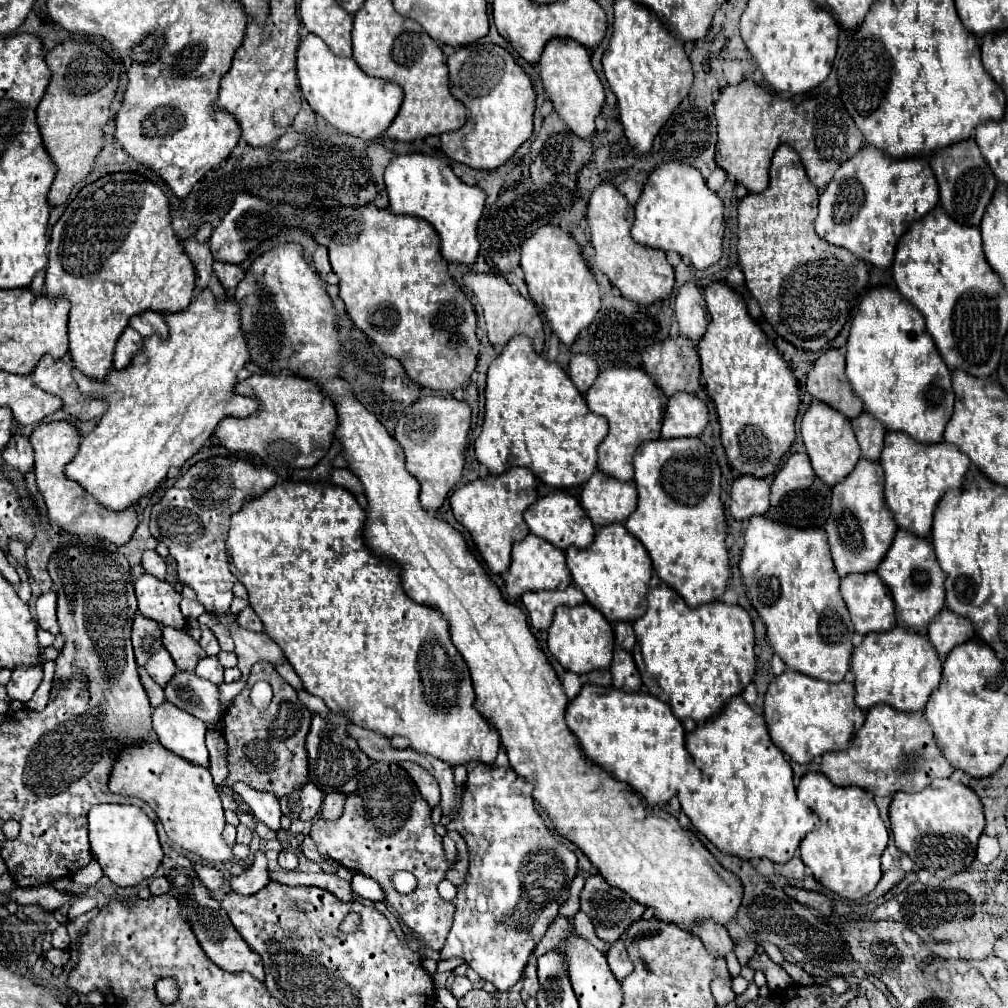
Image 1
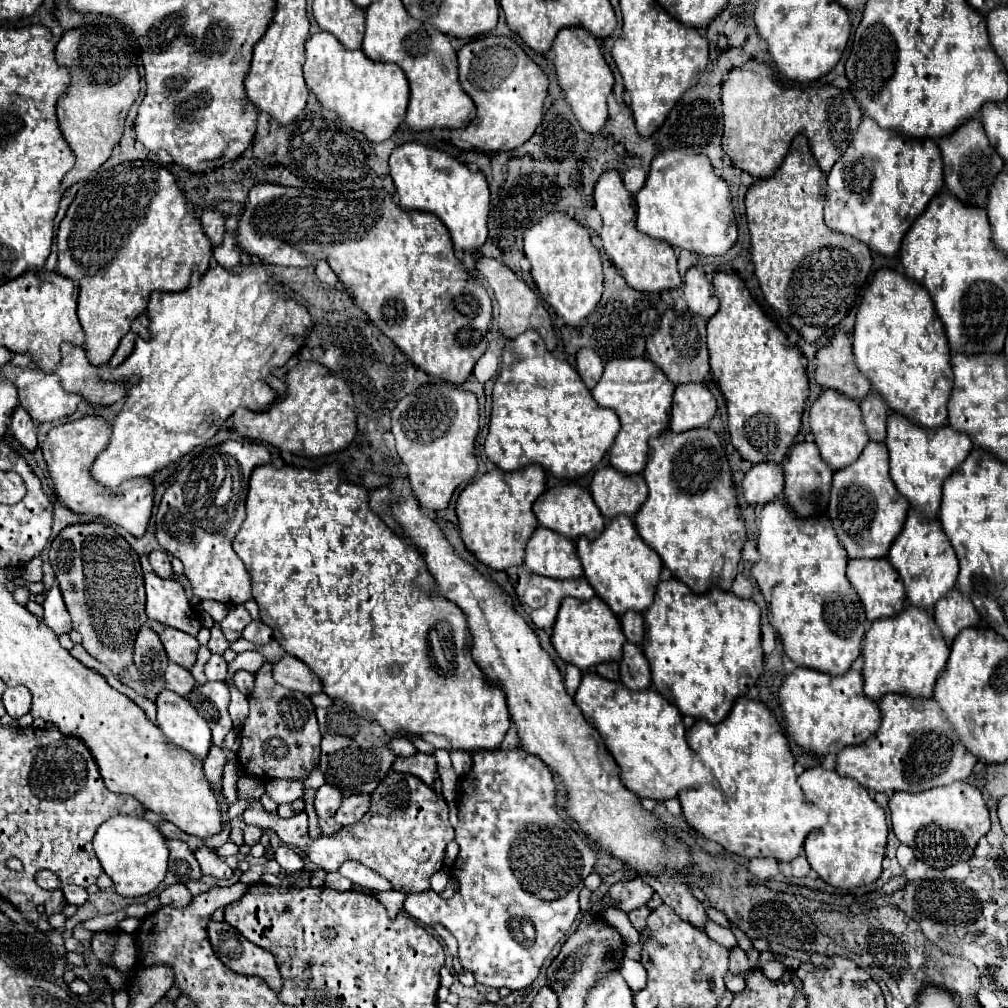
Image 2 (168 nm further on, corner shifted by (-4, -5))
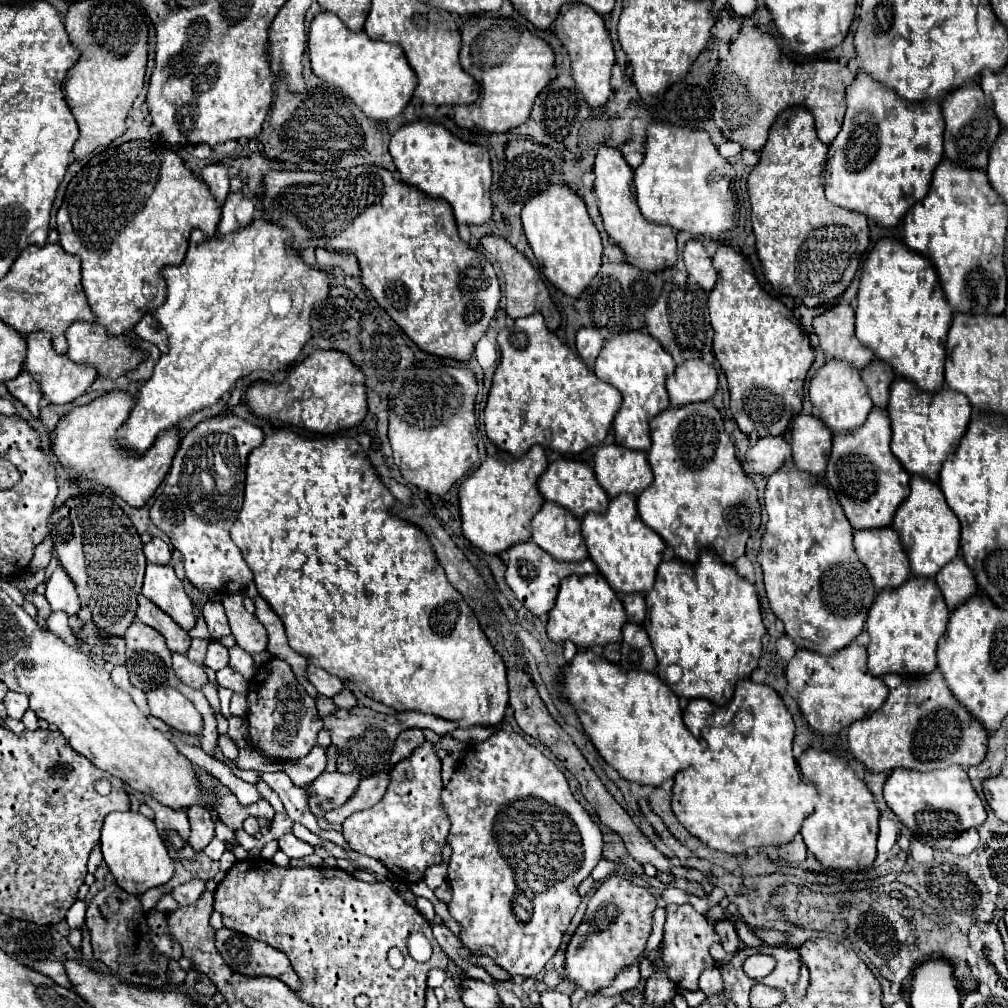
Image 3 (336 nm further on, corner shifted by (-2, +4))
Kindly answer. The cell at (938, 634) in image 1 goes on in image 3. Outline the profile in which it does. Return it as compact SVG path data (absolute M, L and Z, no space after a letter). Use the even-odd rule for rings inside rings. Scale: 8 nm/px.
M957 556L951 560L937 576L937 586L941 588L941 594L945 598L947 608L953 612L961 604L965 604L973 594L977 594L977 584L973 580L973 572L967 568L967 564Z

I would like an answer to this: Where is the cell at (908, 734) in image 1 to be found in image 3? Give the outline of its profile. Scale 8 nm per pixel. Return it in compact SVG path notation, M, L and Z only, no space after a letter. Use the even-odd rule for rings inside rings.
M939 670L925 676L925 680L883 676L883 682L889 688L885 704L849 728L847 742L855 760L863 762L873 774L889 774L897 768L933 772L953 764L969 768L983 762L987 732L953 700Z

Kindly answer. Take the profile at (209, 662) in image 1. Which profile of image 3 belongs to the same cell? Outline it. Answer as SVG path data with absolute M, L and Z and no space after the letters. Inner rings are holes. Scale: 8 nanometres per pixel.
M213 640L213 642L209 644L207 656L205 656L205 666L217 672L217 670L225 668L225 666L227 666L227 662L229 662L229 654L227 654L227 648L225 648L221 642Z

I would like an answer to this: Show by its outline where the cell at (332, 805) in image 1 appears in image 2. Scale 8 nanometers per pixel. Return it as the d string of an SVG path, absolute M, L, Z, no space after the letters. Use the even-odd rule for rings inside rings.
M349 795L343 799L339 811L335 813L335 821L339 825L353 825L355 821L359 821L359 817L363 817L363 813L367 813L371 803L371 795Z

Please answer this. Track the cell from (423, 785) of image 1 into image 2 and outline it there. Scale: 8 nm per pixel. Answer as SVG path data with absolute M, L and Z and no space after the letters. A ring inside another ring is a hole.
M415 753L411 757L397 757L393 763L393 771L417 775L429 787L433 787L433 773L435 773L435 757L427 753Z

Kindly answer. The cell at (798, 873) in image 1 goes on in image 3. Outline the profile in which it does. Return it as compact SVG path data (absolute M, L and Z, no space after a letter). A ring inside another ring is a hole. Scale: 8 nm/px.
M797 834L793 842L781 846L781 848L779 848L779 856L781 856L785 862L789 862L789 864L801 864L801 862L807 858L807 848L805 848L801 836Z

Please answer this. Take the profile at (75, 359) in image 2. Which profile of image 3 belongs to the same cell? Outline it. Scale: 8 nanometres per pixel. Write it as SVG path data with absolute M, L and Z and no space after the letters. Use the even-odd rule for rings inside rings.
M93 322L93 324L73 324L67 332L67 344L69 344L69 350L67 350L67 356L71 362L75 364L89 364L93 368L97 368L97 374L103 376L103 378L109 378L109 380L117 380L119 376L125 376L127 370L135 370L143 356L141 352L133 352L133 348L129 348L129 344L125 344L125 334L119 336L119 338L111 338L105 334L105 330Z

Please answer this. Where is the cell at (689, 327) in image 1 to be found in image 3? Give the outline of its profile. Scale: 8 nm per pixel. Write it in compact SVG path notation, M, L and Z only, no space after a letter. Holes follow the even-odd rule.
M689 240L683 250L683 262L687 266L689 278L703 288L705 292L711 292L717 280L717 270L711 264L709 254L705 252L701 240Z

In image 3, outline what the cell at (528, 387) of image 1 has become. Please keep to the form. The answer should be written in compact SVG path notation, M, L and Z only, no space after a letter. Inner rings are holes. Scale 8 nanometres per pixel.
M539 312L515 320L513 326L503 328L497 342L501 348L501 362L493 374L493 384L485 406L485 432L499 450L521 456L531 446L539 444L563 456L575 456L591 446L599 446L605 440L613 418L621 408L619 390L607 382L601 382L575 352L571 352L555 334L551 334Z

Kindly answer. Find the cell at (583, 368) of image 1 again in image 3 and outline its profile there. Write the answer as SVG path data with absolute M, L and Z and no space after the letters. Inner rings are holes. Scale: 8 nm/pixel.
M581 328L577 332L577 352L589 370L593 370L601 348L603 348L603 338L593 328Z

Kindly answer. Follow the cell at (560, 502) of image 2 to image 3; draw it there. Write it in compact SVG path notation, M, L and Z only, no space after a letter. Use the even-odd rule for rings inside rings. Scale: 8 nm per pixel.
M559 458L553 464L549 464L549 468L539 478L539 492L547 502L555 502L555 504L567 508L575 518L583 518L589 512L603 514L609 504L609 496L599 486L593 470L571 458Z

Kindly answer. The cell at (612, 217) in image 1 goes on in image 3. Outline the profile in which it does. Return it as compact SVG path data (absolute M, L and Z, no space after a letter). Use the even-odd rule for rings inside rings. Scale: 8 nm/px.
M601 146L595 158L595 194L599 200L599 212L603 216L603 226L609 238L623 250L629 264L647 270L659 272L677 266L677 248L673 228L653 224L645 220L635 202L633 188L633 170L625 164L623 154L615 148Z

